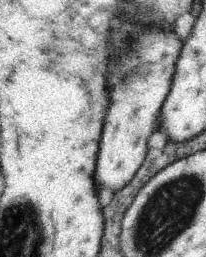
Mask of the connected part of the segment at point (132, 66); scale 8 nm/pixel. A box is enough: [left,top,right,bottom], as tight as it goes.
[96,32,181,200]

